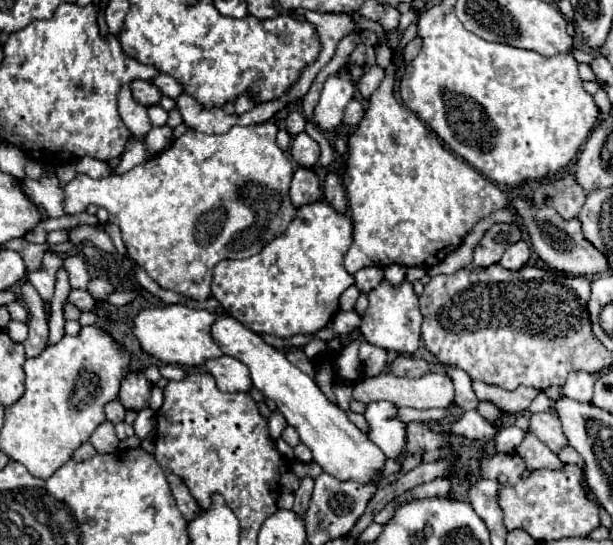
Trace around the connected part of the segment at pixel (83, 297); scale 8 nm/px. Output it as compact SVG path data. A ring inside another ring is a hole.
M76 289L71 290L67 300L73 305L76 305L81 311L91 310L96 303L95 299L88 293L88 291Z

